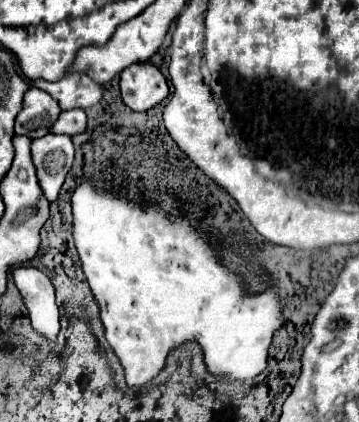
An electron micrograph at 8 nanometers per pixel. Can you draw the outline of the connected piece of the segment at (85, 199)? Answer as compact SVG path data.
M82 183L72 195L74 239L86 281L100 305L106 341L118 355L130 387L148 383L166 361L166 355L184 341L198 341L210 373L228 379L256 377L266 367L268 347L276 329L284 323L282 305L274 289L248 295L242 283L218 263L218 253L208 245L208 235L194 233L190 219L140 209L126 199Z

